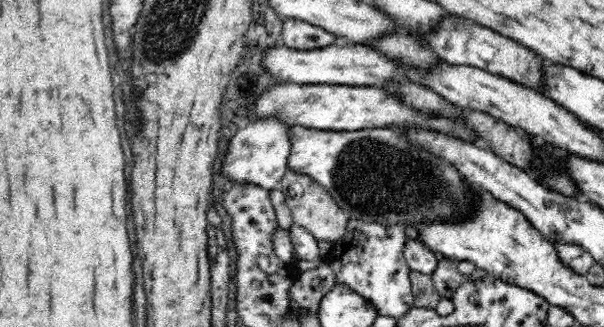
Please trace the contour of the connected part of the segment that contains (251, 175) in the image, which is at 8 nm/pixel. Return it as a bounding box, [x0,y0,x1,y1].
[222,118,290,191]

